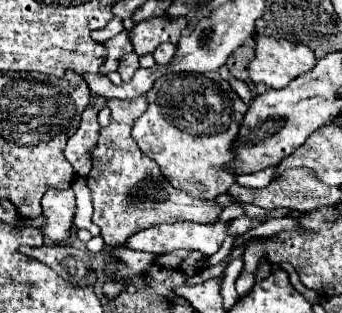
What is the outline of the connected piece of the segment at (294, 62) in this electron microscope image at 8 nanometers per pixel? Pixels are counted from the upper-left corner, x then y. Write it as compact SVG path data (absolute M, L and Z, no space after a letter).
M259 36L257 46L255 46L255 56L249 62L249 78L259 84L263 82L267 88L283 88L291 80L295 80L299 74L311 70L315 66L315 54L309 46L305 44L295 44L283 38L273 38L273 36Z

